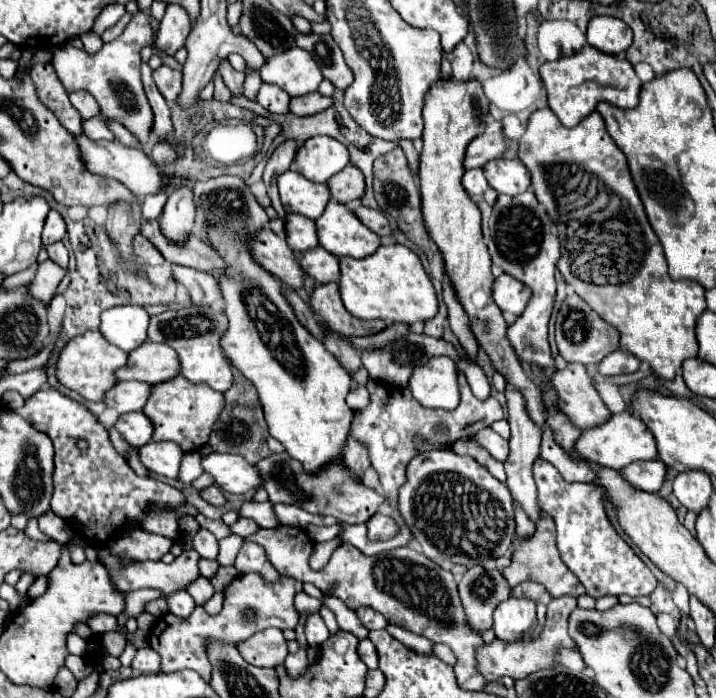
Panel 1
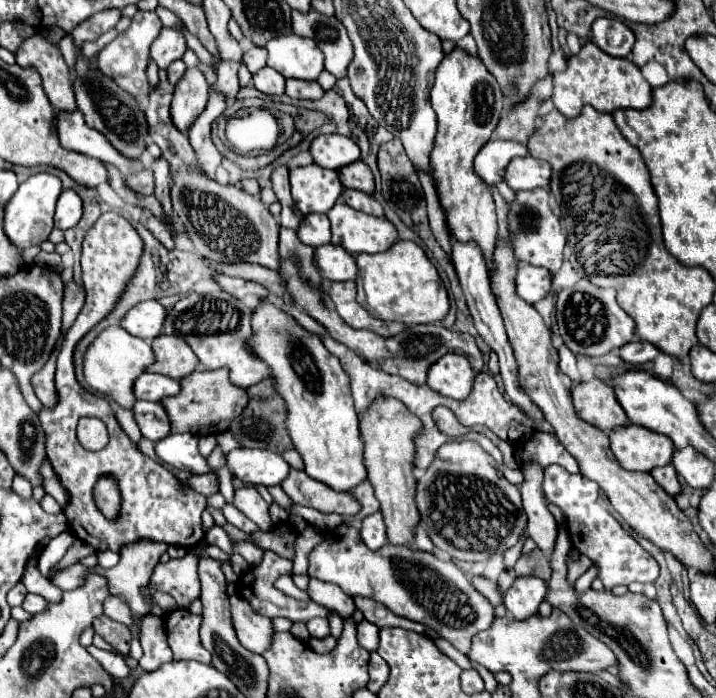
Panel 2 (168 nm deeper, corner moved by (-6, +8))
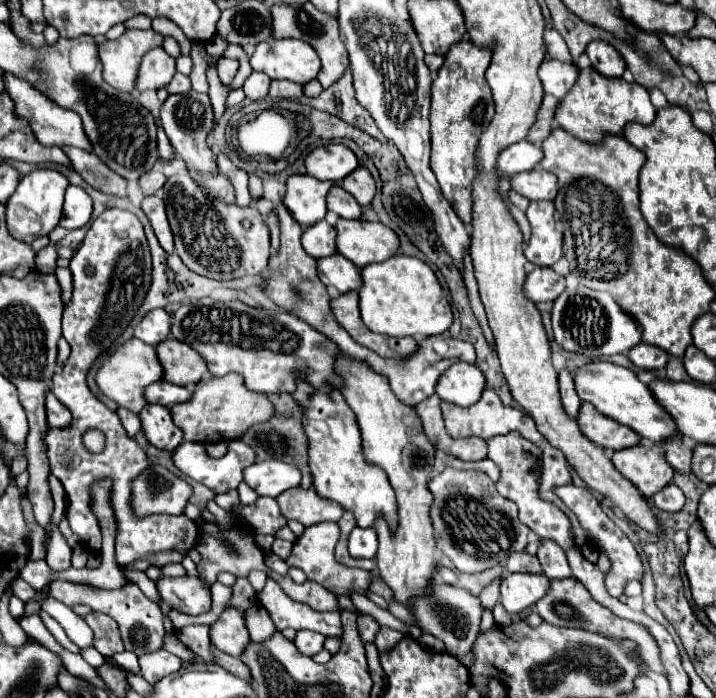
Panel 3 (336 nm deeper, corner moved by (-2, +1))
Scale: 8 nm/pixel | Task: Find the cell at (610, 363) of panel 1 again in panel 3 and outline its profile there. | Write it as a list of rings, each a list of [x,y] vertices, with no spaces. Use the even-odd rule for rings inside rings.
[[[644,342],[634,346],[628,356],[638,368],[644,368],[644,370],[658,370],[668,364],[668,352],[664,352],[658,346],[644,344]]]

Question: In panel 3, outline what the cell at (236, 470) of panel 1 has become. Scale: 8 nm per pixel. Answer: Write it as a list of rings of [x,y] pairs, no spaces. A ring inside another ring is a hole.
[[[280,460],[258,462],[244,470],[244,482],[250,488],[254,488],[260,496],[270,496],[270,498],[276,498],[288,488],[300,486],[300,480],[302,472],[296,466]]]

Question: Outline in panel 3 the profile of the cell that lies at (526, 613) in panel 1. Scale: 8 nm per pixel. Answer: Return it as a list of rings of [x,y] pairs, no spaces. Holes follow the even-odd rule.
[[[508,574],[500,584],[500,602],[510,614],[520,614],[534,606],[550,588],[550,580],[544,574]]]

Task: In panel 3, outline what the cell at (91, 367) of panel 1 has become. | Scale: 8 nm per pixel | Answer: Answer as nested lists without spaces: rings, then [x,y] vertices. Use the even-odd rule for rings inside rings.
[[[138,338],[128,340],[124,346],[120,346],[112,356],[108,356],[102,364],[102,368],[98,370],[96,382],[98,388],[110,398],[114,400],[118,406],[128,408],[132,412],[140,412],[148,402],[144,400],[144,388],[152,382],[162,380],[164,376],[164,368],[156,356],[156,350],[150,344],[144,344]]]

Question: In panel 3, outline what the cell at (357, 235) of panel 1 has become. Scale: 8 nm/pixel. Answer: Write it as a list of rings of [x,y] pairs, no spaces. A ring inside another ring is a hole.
[[[340,218],[336,230],[338,252],[360,268],[372,262],[384,262],[396,256],[400,250],[400,240],[396,232],[382,222]]]

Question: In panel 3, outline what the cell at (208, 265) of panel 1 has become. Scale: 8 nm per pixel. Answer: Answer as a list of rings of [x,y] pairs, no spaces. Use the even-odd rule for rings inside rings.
[[[62,148],[64,154],[70,158],[74,170],[96,190],[112,196],[126,196],[126,180],[112,172],[110,168],[100,162],[92,152],[84,152],[80,148]]]

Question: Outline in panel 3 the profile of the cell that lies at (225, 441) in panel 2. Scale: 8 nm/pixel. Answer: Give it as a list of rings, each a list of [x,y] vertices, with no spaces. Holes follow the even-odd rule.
[[[229,440],[228,452],[222,458],[210,458],[206,454],[204,444],[192,444],[192,442],[182,442],[176,450],[174,450],[174,464],[190,478],[206,484],[208,488],[212,488],[216,494],[220,492],[228,492],[238,488],[238,484],[242,482],[242,472],[244,468],[248,468],[248,464],[254,464],[256,454],[252,452],[252,448],[248,448],[248,444],[244,444],[242,440]]]

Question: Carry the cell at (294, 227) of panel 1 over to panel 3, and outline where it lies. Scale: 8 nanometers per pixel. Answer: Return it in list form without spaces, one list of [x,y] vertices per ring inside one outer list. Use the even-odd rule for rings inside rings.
[[[318,222],[304,230],[302,246],[312,258],[324,258],[336,254],[336,230],[326,222]]]

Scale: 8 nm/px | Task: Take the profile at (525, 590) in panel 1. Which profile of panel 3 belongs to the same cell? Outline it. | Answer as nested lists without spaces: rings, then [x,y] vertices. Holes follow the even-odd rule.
[[[516,552],[508,558],[506,562],[508,572],[532,572],[532,574],[540,574],[540,562],[536,556],[530,556],[528,552]]]

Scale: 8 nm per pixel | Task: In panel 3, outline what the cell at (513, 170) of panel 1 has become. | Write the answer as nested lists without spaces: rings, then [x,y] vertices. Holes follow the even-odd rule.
[[[540,168],[532,172],[520,172],[512,178],[512,188],[532,202],[554,200],[558,194],[558,180],[554,174]]]

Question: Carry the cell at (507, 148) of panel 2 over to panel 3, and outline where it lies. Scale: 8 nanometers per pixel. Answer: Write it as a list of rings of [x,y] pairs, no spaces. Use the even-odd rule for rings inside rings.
[[[528,140],[516,142],[508,146],[504,152],[500,152],[498,174],[504,178],[504,176],[514,176],[516,172],[534,170],[542,158],[544,158],[542,146],[536,146]]]

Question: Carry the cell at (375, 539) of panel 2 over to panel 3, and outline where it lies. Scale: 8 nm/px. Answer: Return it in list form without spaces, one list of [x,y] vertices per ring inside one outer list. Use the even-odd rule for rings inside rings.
[[[354,528],[348,538],[348,552],[352,558],[374,558],[378,538],[372,528]]]

